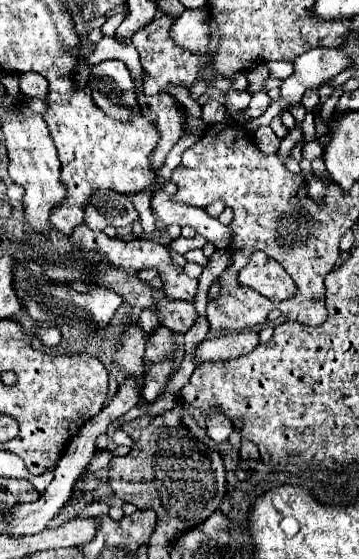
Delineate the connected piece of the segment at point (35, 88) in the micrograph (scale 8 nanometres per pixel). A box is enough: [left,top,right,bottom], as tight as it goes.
[18,74,48,100]

